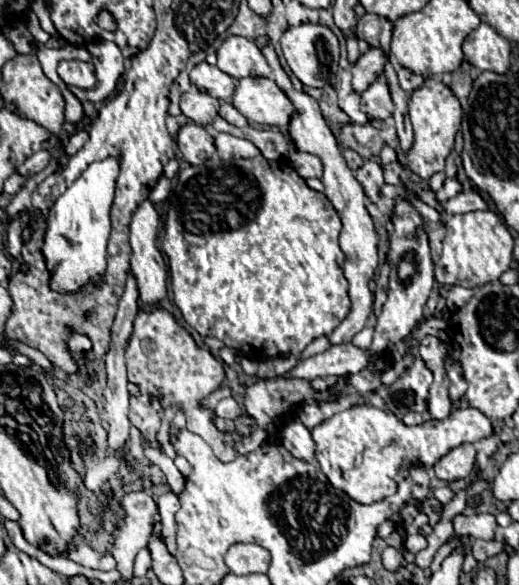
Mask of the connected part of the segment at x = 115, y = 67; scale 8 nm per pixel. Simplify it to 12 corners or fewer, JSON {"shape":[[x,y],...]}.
{"shape":[[114,41],[86,45],[98,53],[98,81],[88,101],[104,101],[124,73]]}

